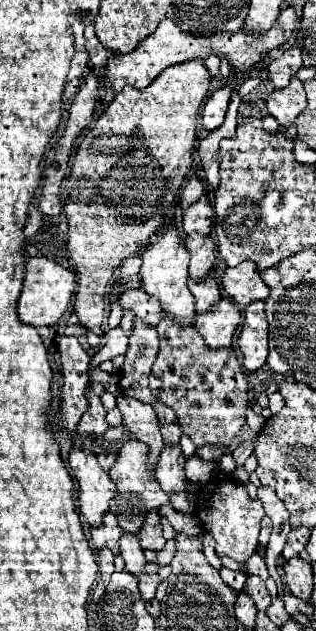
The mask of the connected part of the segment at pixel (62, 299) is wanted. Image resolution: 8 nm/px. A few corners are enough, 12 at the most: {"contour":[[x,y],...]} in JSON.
{"contour":[[27,258],[19,318],[55,326],[75,292],[75,274]]}

